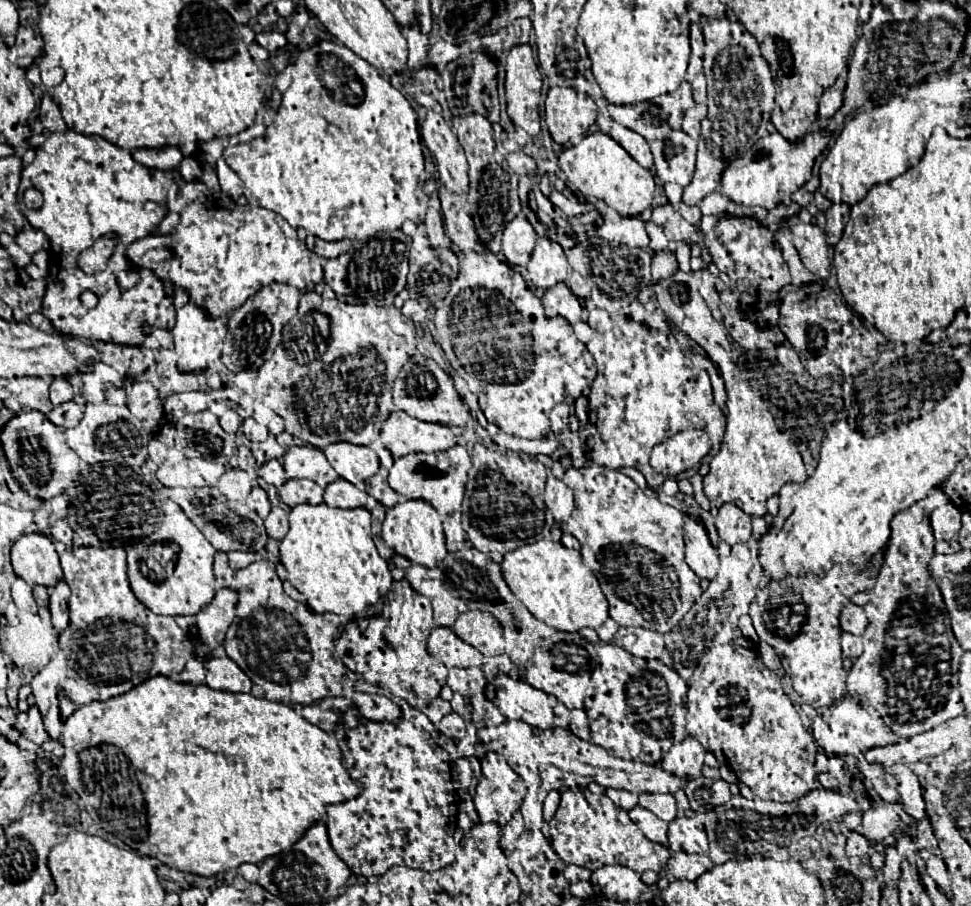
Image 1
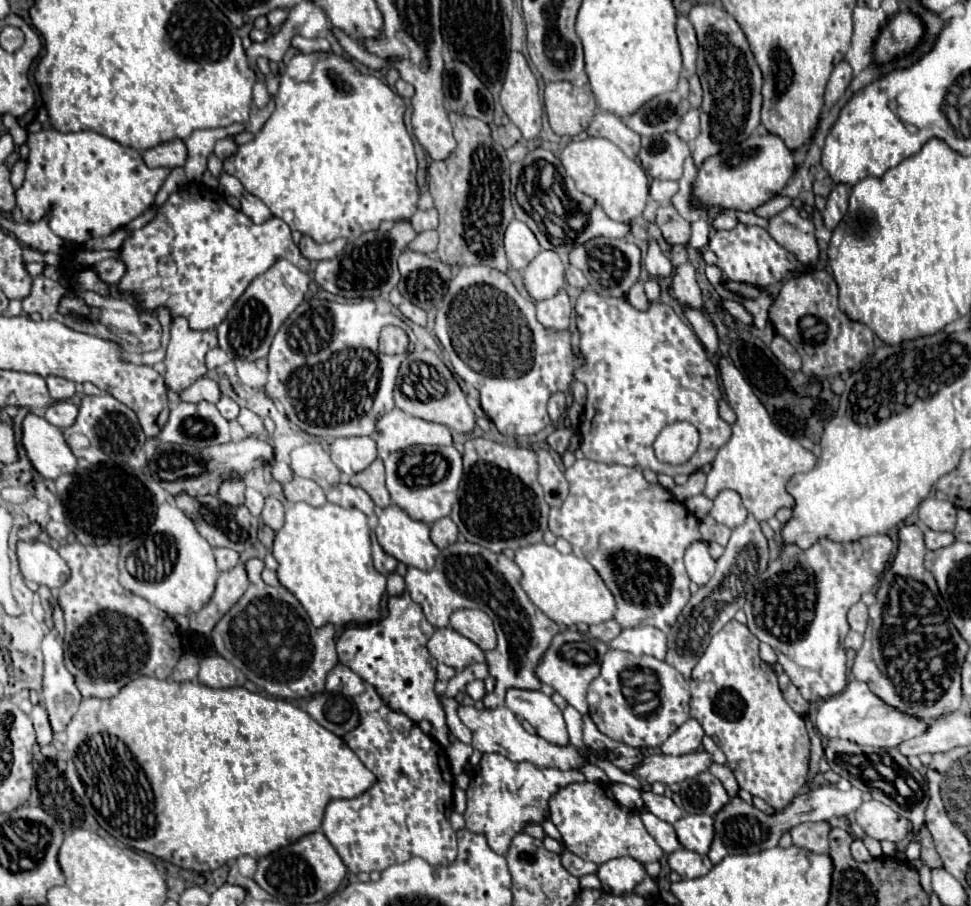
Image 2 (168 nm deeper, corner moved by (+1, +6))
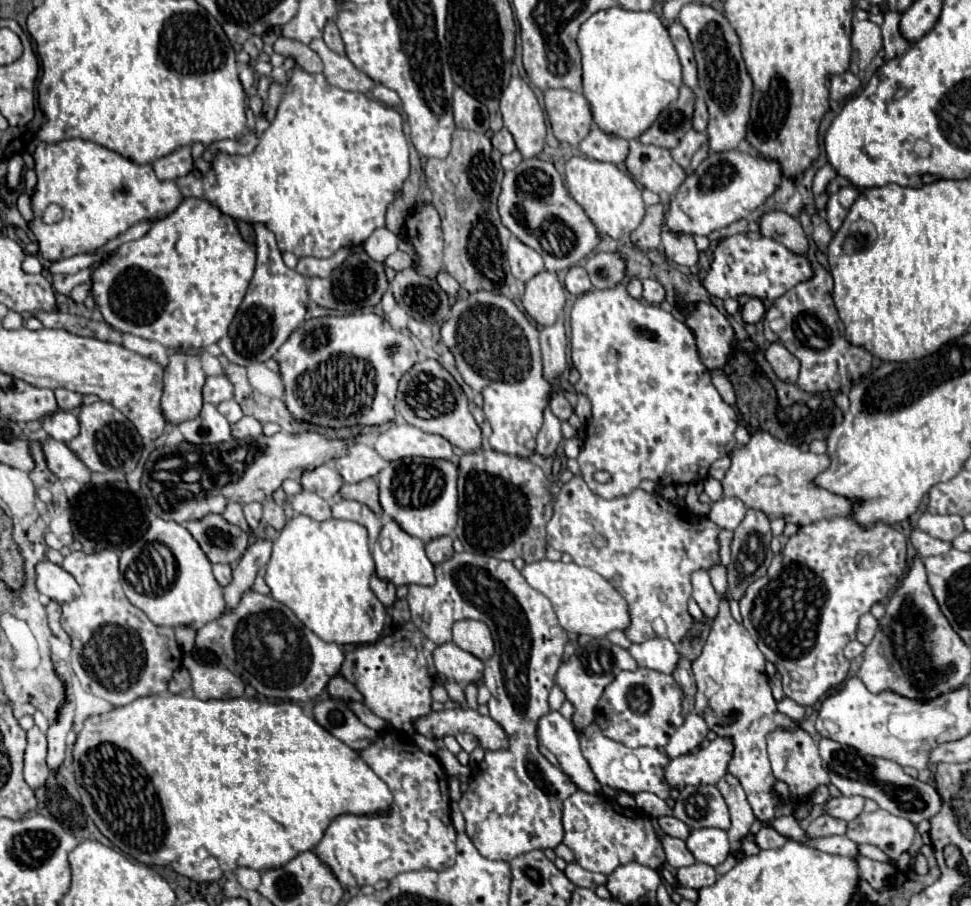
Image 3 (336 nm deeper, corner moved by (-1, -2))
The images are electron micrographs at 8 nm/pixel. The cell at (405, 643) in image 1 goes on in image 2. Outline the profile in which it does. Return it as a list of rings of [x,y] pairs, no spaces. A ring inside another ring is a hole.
[[[405,592],[403,596],[389,598],[389,616],[387,618],[383,618],[379,622],[371,622],[371,624],[349,626],[341,634],[341,638],[337,640],[337,654],[339,654],[341,664],[349,666],[365,682],[375,686],[377,694],[385,700],[385,704],[389,704],[389,708],[393,708],[395,712],[405,712],[405,716],[409,716],[413,722],[429,720],[431,722],[431,736],[443,748],[449,748],[449,728],[445,722],[445,710],[439,702],[439,696],[433,690],[435,680],[437,680],[437,674],[435,674],[437,660],[427,650],[427,640],[429,640],[429,636],[433,636],[433,632],[435,632],[435,628],[425,620],[421,606],[417,606],[409,598],[409,592]]]

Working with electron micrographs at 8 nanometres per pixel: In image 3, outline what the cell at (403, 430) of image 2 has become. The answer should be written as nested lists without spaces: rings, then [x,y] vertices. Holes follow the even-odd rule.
[[[395,424],[381,432],[375,442],[375,450],[385,460],[399,460],[407,456],[449,460],[453,456],[453,446],[449,440],[437,434],[427,434],[411,424]]]

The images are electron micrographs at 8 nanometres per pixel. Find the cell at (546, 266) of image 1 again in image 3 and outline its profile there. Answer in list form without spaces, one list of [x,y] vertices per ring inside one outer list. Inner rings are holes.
[[[539,272],[525,284],[525,312],[541,326],[553,324],[565,306],[565,290],[555,272]]]

